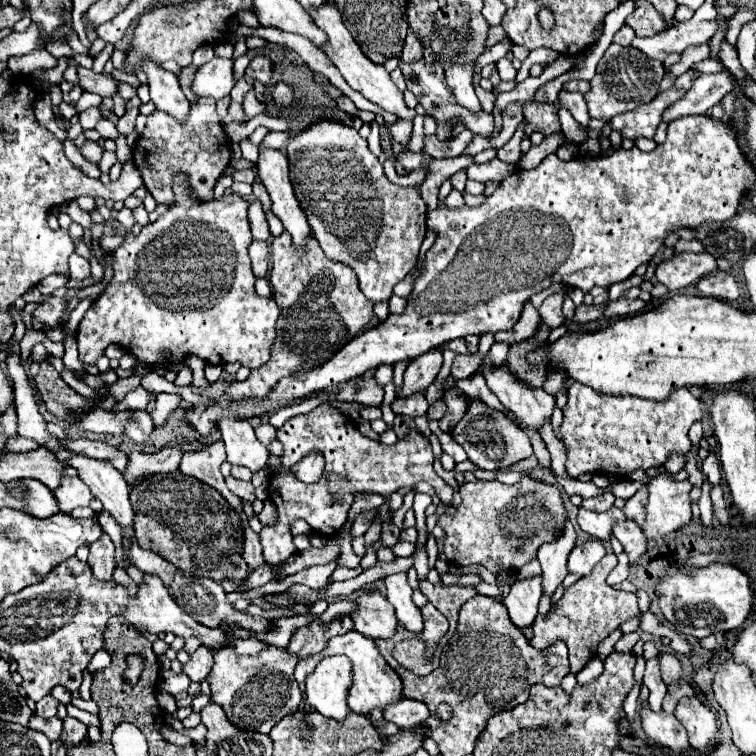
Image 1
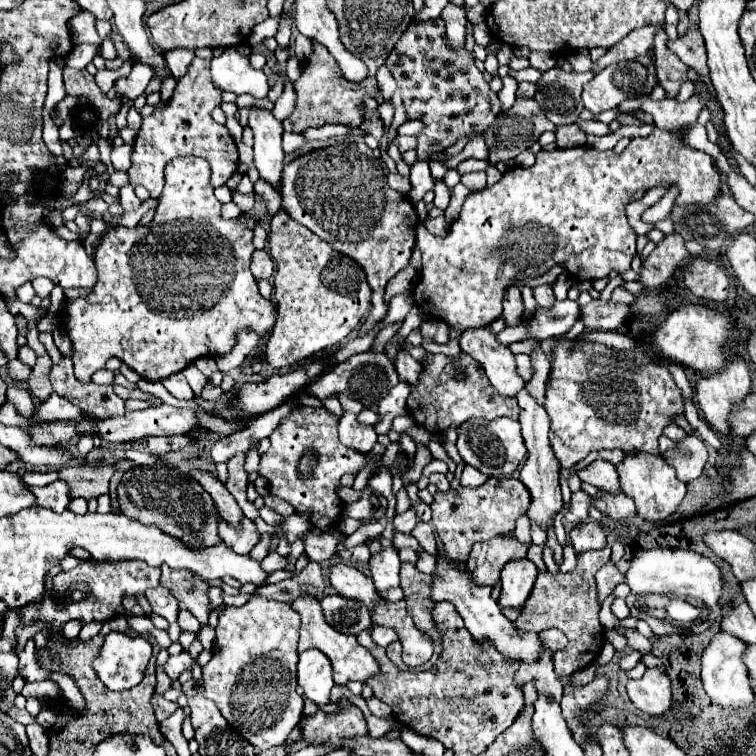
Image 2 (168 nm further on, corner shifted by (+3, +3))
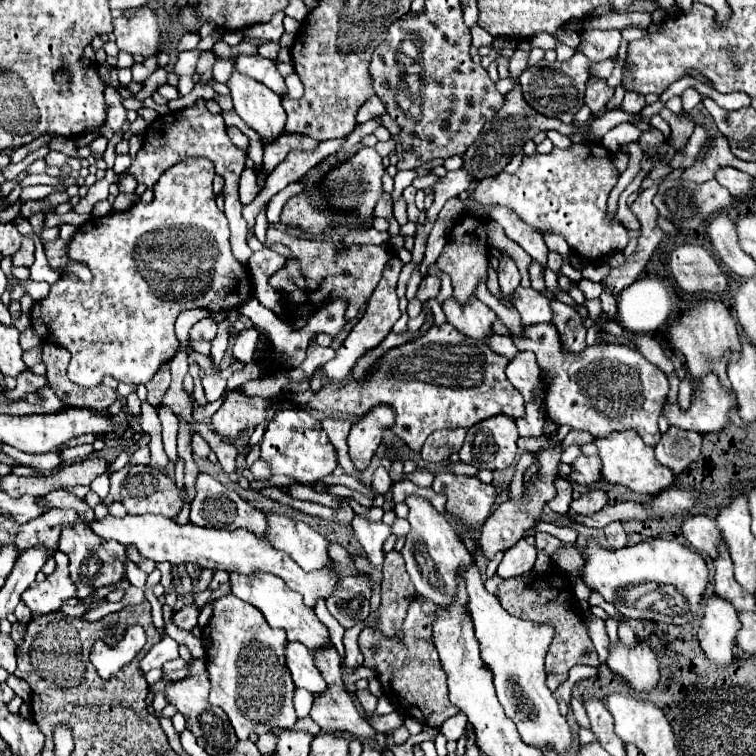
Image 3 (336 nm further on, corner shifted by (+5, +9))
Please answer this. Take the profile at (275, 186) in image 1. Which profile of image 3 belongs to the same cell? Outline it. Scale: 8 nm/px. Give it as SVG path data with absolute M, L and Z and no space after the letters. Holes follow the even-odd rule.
M232 71L228 79L228 89L234 101L236 113L260 133L262 139L270 141L284 133L286 113L280 105L280 95L270 91L266 85L242 75L240 71Z

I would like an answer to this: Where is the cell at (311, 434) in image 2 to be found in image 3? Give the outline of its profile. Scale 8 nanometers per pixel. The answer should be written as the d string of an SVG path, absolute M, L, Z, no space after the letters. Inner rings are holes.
M282 409L274 415L274 419L266 425L266 433L260 441L262 459L270 463L272 473L288 475L298 483L312 485L318 479L330 475L338 465L336 449L332 447L326 431L322 429L320 421L312 417L306 409Z

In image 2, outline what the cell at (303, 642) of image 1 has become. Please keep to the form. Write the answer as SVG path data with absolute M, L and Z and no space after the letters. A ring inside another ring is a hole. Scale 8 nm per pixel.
M326 595L320 599L320 605L324 611L324 619L332 627L336 627L336 631L340 633L356 635L360 633L360 629L368 629L372 623L364 605L356 605L356 601L352 599L338 597L338 595Z

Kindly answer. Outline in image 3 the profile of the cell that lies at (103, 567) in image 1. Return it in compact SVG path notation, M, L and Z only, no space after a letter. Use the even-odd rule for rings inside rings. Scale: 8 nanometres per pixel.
M56 551L54 561L54 573L48 575L44 581L32 583L20 597L30 613L52 613L58 611L66 599L76 599L76 585L70 579L68 557Z

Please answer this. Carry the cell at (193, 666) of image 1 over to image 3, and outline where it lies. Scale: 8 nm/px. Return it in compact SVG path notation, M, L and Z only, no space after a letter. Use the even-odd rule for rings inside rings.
M164 637L160 643L156 643L142 659L140 659L140 671L150 671L150 669L162 669L162 665L170 659L178 657L178 643L172 637Z

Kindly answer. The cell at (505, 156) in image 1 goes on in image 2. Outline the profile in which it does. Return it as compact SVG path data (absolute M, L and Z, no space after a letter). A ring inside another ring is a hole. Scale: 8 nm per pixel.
M472 137L458 155L454 155L454 157L444 157L444 155L442 155L442 157L438 157L438 159L444 159L446 165L448 165L450 169L454 169L454 167L458 167L458 163L462 163L464 159L470 159L470 157L486 159L486 161L488 161L490 149L488 149L488 145L486 145L486 141L484 141L482 137Z

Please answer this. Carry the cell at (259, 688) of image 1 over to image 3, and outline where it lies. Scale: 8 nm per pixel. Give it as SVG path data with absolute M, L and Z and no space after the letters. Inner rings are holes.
M224 595L214 603L214 615L202 629L206 649L206 669L210 673L210 703L224 709L236 737L246 739L250 733L262 735L270 727L294 727L298 721L292 699L294 683L286 673L286 633L272 629L262 613L234 595Z

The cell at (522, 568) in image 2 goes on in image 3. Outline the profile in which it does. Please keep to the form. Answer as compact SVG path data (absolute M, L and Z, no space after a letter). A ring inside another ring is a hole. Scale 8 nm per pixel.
M520 539L516 545L512 545L506 553L502 563L498 565L498 575L502 579L520 577L528 573L536 563L536 547L528 545L524 539Z

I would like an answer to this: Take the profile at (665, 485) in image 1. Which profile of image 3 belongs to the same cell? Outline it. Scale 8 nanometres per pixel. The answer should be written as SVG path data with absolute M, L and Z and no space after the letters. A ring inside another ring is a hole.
M628 429L628 431L620 431L620 433L610 433L608 437L596 437L594 445L598 447L598 457L602 461L602 477L608 483L614 485L624 485L636 493L660 493L664 489L668 489L674 481L674 473L660 465L654 457L654 447L646 445L642 441L642 437Z

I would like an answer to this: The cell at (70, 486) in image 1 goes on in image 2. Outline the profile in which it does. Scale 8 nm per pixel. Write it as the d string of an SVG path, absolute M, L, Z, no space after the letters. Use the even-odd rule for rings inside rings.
M54 481L46 487L28 487L34 495L40 507L46 509L54 509L56 513L62 513L64 509L68 509L68 503L72 501L70 497L70 487L66 481Z

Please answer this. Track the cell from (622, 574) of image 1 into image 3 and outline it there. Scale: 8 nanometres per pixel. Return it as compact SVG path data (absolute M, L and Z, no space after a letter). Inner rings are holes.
M620 521L610 523L604 529L604 535L606 535L606 541L610 543L612 549L624 549L628 545L628 537L626 537L626 531L624 531L624 527L622 527Z

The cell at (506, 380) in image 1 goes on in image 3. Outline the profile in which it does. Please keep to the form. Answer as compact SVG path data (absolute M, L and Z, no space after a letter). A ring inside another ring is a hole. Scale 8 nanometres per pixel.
M450 297L442 303L442 311L448 323L452 323L458 331L470 335L472 339L484 341L484 337L492 333L492 321L496 319L496 313L476 297L468 299L466 303Z

